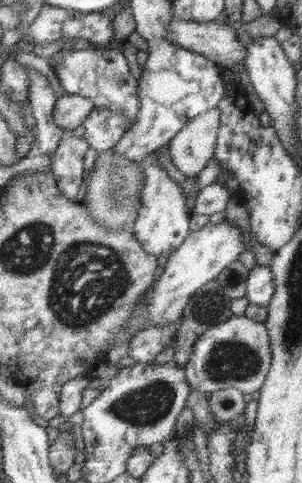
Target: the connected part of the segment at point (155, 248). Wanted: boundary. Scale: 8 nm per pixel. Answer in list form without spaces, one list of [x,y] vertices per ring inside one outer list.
[[[146,162],[143,164],[146,183],[141,192],[142,207],[139,208],[139,220],[135,220],[134,235],[143,249],[151,256],[167,254],[168,259],[186,243],[191,234],[191,214],[187,210],[186,194],[182,185],[171,180],[163,167]]]

